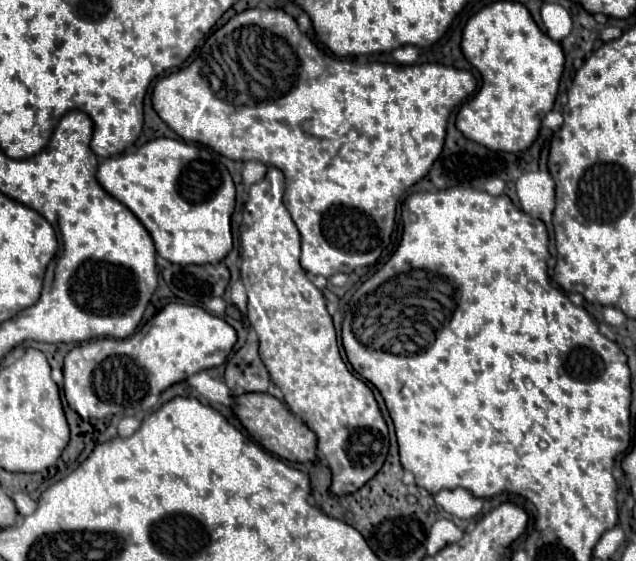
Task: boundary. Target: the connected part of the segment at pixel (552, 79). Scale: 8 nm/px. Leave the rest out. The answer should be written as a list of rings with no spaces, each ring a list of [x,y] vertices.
[[[498,1],[478,11],[464,27],[462,33],[464,57],[482,73],[482,89],[468,99],[456,117],[456,127],[472,141],[492,149],[518,153],[528,149],[540,133],[542,117],[552,109],[564,71],[564,51],[558,41],[550,39],[532,19],[530,11],[522,3]]]

